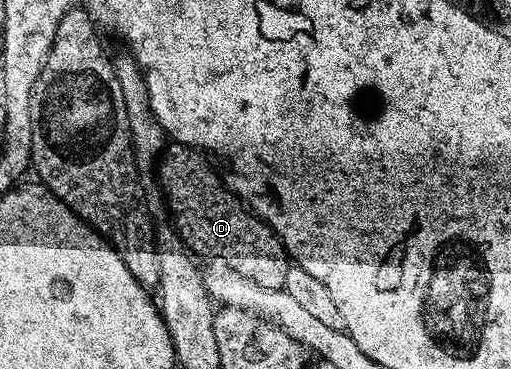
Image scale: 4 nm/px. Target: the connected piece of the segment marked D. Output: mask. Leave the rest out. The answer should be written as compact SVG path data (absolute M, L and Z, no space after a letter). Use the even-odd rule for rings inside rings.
M176 143L170 144L160 158L161 185L165 188L169 209L173 212L172 224L176 234L184 242L185 248L194 254L202 253L206 259L224 261L239 275L259 283L261 287L284 289L287 271L291 266L285 244L271 226L250 212L226 188L204 159L198 150Z

